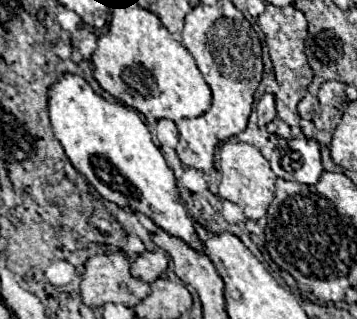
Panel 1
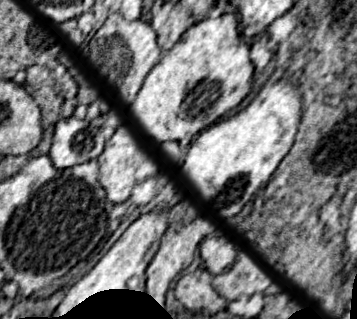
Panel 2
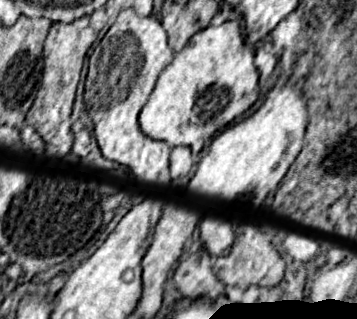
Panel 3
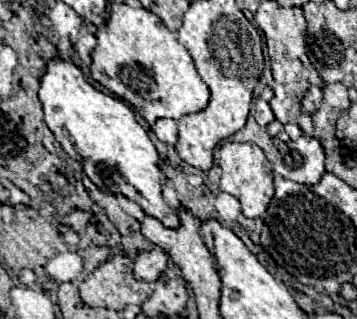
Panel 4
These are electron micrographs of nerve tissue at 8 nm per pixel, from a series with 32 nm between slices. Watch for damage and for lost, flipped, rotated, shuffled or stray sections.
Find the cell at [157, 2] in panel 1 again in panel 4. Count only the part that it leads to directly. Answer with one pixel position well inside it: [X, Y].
[170, 3]

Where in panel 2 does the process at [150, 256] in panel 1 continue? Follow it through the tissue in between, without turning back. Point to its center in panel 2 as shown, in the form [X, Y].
[217, 256]

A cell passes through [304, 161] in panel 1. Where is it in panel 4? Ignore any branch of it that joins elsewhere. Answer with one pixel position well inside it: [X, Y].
[303, 162]

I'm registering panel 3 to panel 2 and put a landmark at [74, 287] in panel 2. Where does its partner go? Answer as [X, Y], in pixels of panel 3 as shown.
[73, 274]

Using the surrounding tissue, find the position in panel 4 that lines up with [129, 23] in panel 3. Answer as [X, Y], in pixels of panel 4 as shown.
[222, 7]

